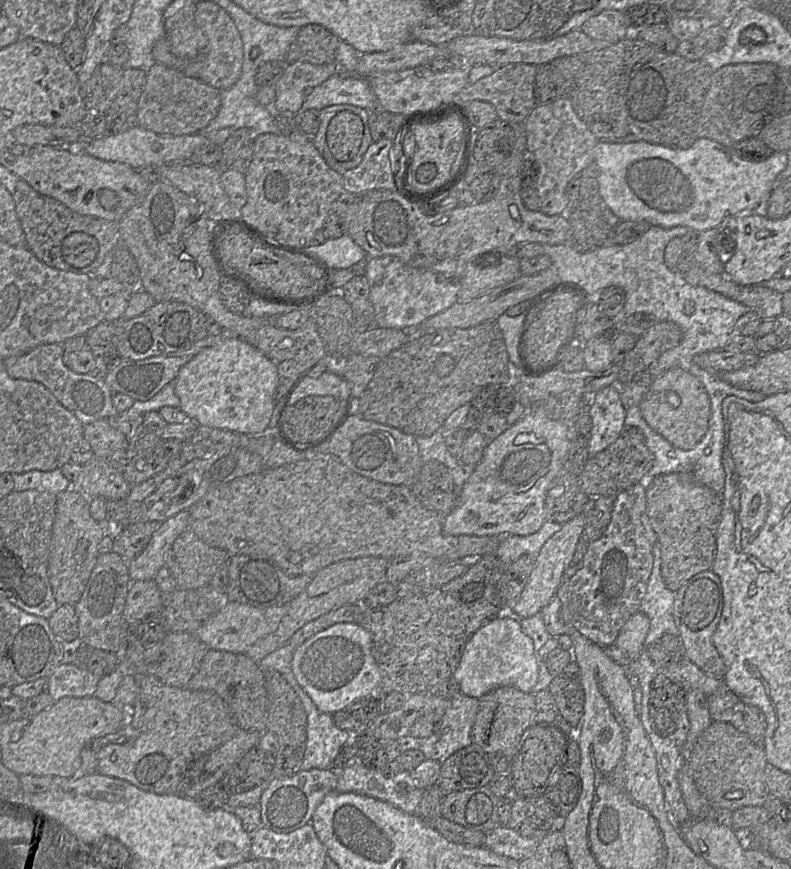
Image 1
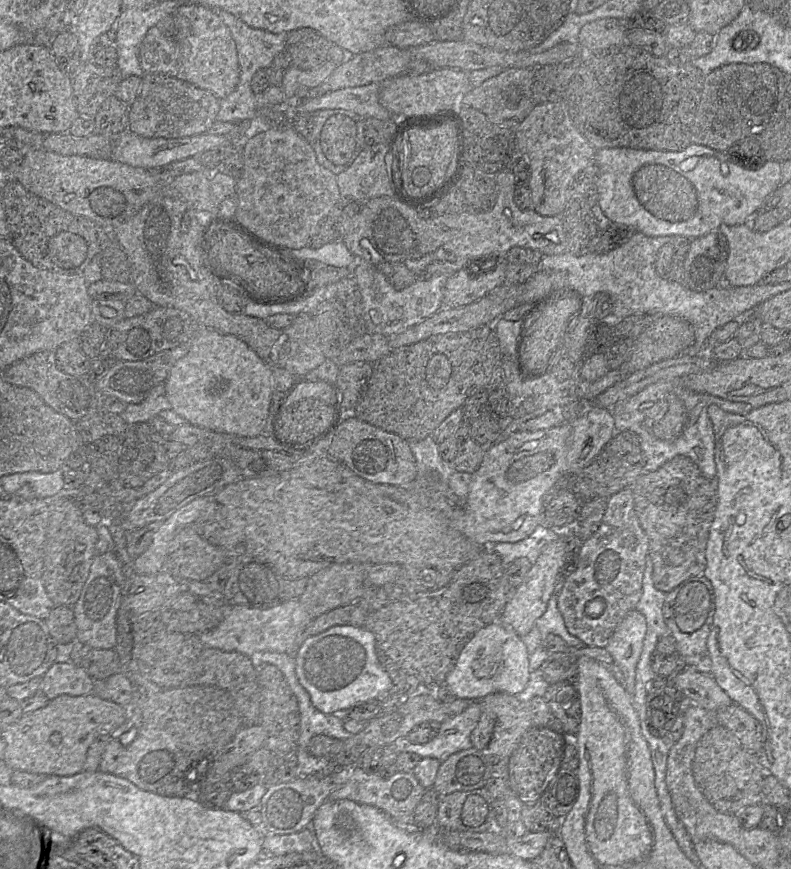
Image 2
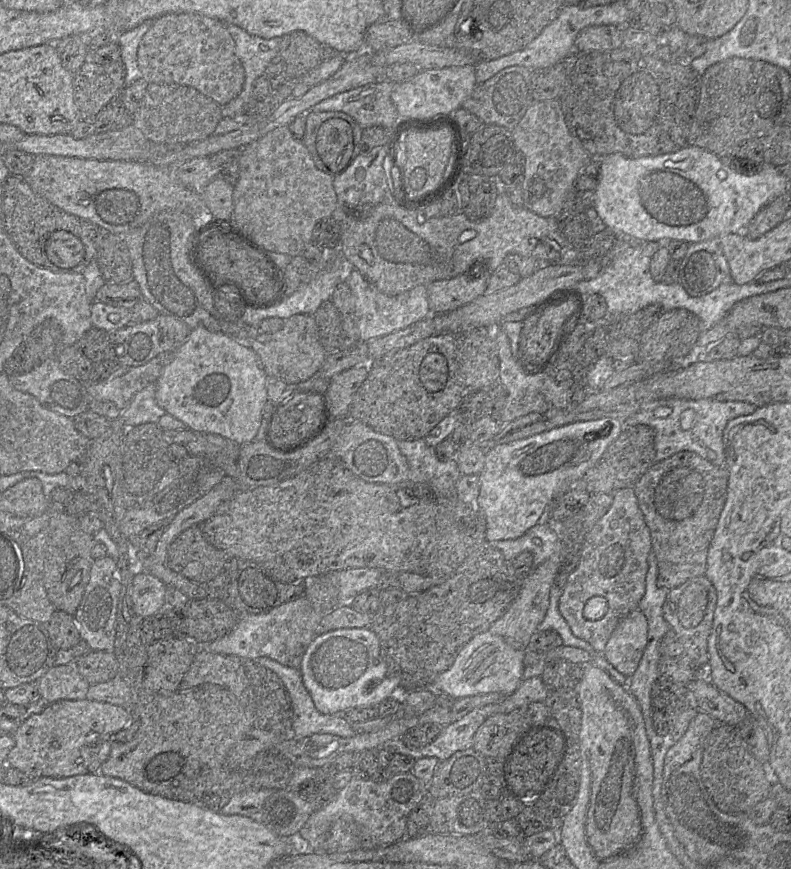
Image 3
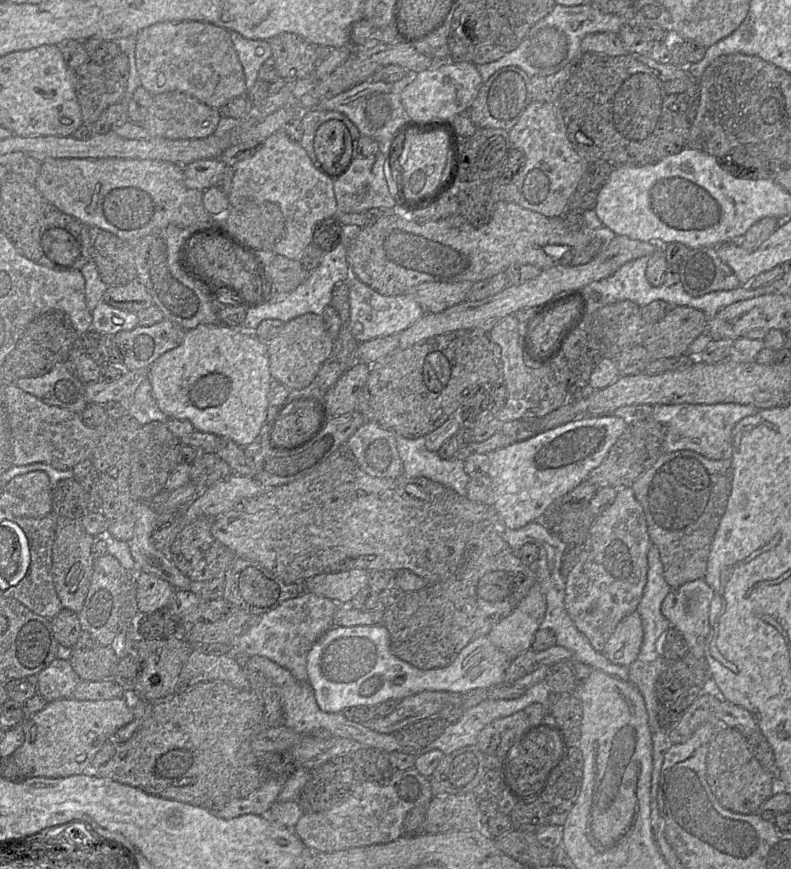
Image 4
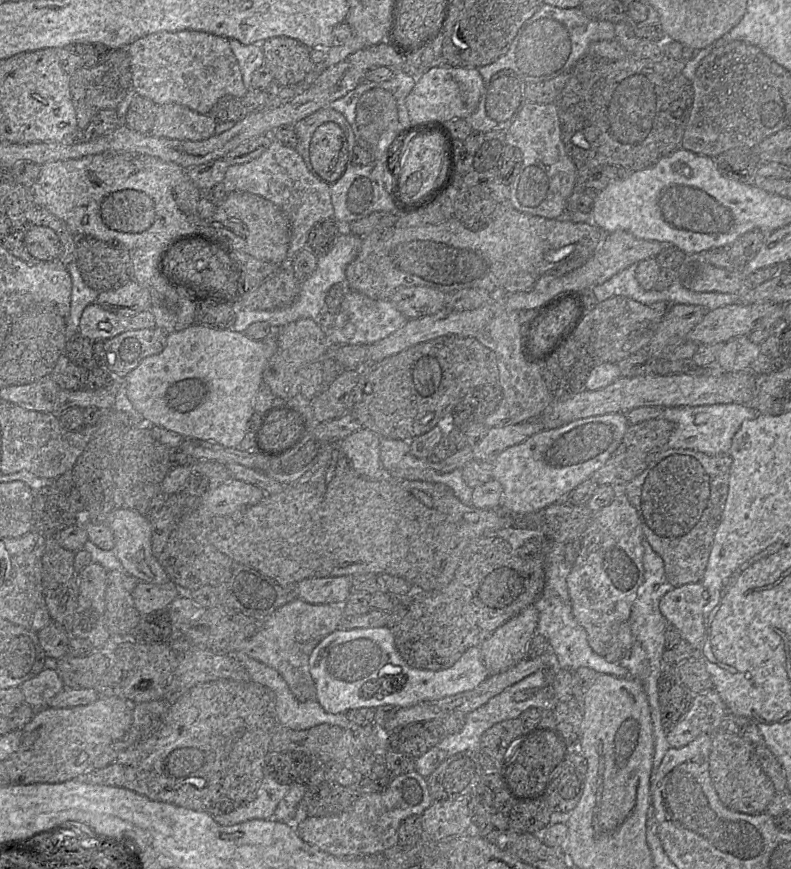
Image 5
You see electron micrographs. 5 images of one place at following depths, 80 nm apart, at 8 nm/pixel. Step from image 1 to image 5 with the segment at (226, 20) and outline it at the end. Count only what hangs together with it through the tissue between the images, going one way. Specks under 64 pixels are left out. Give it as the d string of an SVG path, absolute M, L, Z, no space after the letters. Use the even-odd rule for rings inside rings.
M157 32L129 46L133 89L156 105L180 104L200 114L210 112L223 96L242 98L246 92L242 71L230 41L206 32Z

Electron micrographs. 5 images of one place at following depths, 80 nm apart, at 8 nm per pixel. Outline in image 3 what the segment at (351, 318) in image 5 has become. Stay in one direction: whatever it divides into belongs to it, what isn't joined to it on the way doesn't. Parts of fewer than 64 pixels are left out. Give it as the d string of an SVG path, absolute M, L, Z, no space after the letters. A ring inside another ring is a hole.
M358 270L352 271L346 283L354 297L356 326L361 341L369 341L405 329L431 315L427 285L419 285L402 294L388 296L372 285Z

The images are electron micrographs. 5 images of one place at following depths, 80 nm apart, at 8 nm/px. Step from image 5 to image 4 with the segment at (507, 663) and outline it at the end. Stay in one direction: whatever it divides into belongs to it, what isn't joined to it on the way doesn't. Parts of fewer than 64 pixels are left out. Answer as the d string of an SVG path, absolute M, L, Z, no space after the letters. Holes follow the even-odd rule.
M538 583L533 585L515 610L493 626L487 637L508 659L531 649L546 612L546 599Z

